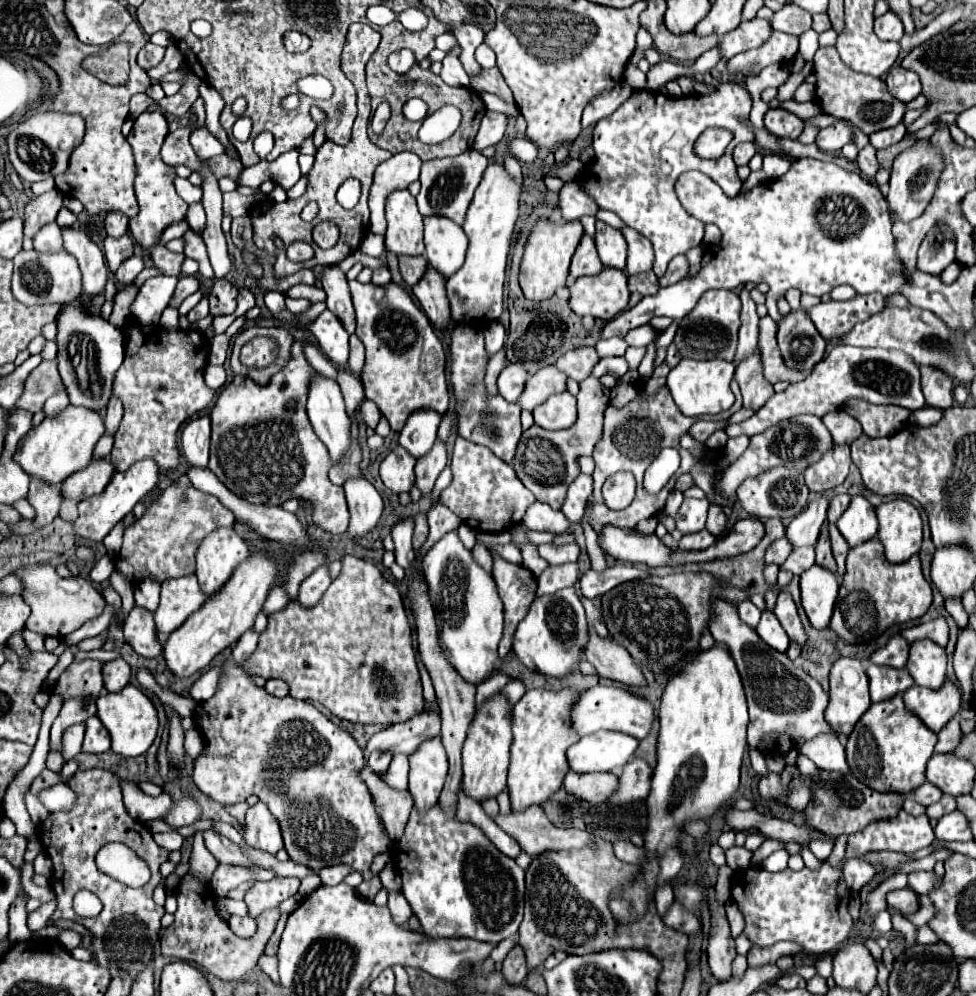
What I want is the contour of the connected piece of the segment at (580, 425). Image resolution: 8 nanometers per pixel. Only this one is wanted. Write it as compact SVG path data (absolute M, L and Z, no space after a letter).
M588 377L580 381L580 411L578 421L562 431L546 431L538 425L532 425L528 431L522 433L518 441L518 449L512 461L512 467L518 475L518 479L528 487L538 501L548 503L552 509L560 509L562 501L566 497L568 485L580 475L578 457L592 455L592 449L602 433L602 411L608 405L608 389L600 385L598 379Z

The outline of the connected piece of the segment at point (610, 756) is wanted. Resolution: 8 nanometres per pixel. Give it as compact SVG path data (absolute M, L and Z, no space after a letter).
M598 731L582 737L568 751L570 771L596 773L626 765L638 747L638 739L614 731Z

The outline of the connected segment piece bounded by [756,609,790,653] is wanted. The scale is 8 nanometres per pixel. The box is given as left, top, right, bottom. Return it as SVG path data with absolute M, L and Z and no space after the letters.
M768 609L762 613L762 619L760 619L758 627L756 627L756 633L760 635L760 639L766 645L774 647L780 653L784 653L788 649L788 645L790 645L790 639L786 635L786 631L782 631L782 625L778 623L778 617Z

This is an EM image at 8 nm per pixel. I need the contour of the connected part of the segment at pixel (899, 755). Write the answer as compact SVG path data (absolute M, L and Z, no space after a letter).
M894 695L892 699L872 703L862 719L854 725L854 731L846 743L848 767L852 769L854 777L866 783L870 789L910 793L926 781L924 769L934 753L936 741L936 733L906 709L902 695Z

